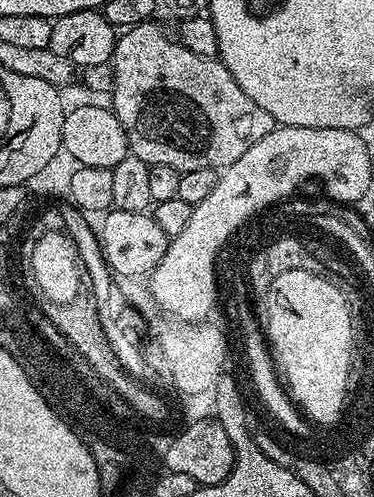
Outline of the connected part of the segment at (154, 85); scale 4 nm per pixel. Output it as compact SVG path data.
M155 20L143 21L142 24L135 25L132 29L123 30L119 34L116 50L112 52L110 62L112 70L112 92L110 94L112 102L110 102L110 108L126 131L131 156L142 159L148 166L163 163L166 167L174 167L180 174L186 171L198 171L199 169L215 169L217 171L225 169L230 163L234 163L234 159L239 159L249 147L254 147L254 143L258 143L258 139L270 135L270 131L277 128L278 123L272 118L270 111L258 107L258 103L254 103L254 99L250 99L250 95L246 95L246 91L242 91L242 87L238 87L234 75L230 75L228 68L219 59L203 57L194 51L190 51L184 46L183 40L177 39L175 36L172 38L162 26L156 24L160 23Z

